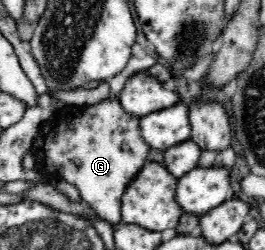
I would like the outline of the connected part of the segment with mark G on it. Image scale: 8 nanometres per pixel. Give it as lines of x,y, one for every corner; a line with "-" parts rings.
110,97
95,105
67,105
61,112
56,110
40,125
31,152
38,161
41,172
46,175
57,172
62,180
77,188
79,196
98,213
98,217
110,224
118,224
122,222
121,205
126,186
142,171
151,150
142,139
138,124
139,118
127,113
118,98

